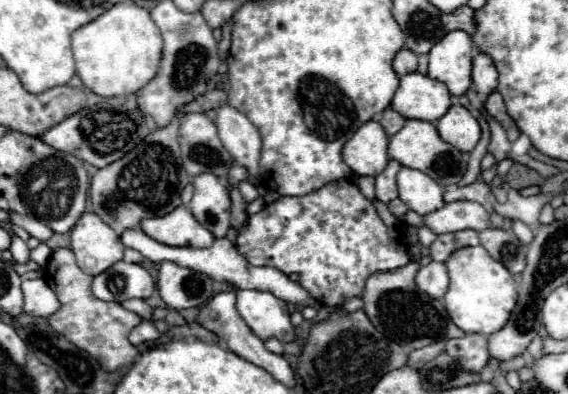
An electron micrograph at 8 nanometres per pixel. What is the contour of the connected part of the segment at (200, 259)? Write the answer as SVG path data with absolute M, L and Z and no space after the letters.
M127 229L121 235L121 241L123 241L125 247L137 249L143 257L151 259L153 263L173 261L173 263L179 263L179 265L189 267L193 271L205 273L205 275L209 275L215 281L227 281L227 283L231 283L237 289L267 291L267 293L273 293L275 297L279 297L279 299L283 299L287 303L293 303L293 305L301 305L301 307L321 307L321 299L319 297L313 297L305 287L301 287L297 281L289 279L283 271L279 271L275 267L253 267L253 265L249 265L239 255L239 251L235 249L235 245L229 239L225 239L225 237L223 239L215 239L215 243L211 247L207 247L207 249L193 249L193 247L169 247L169 245L157 243L155 239L147 237L141 229Z

